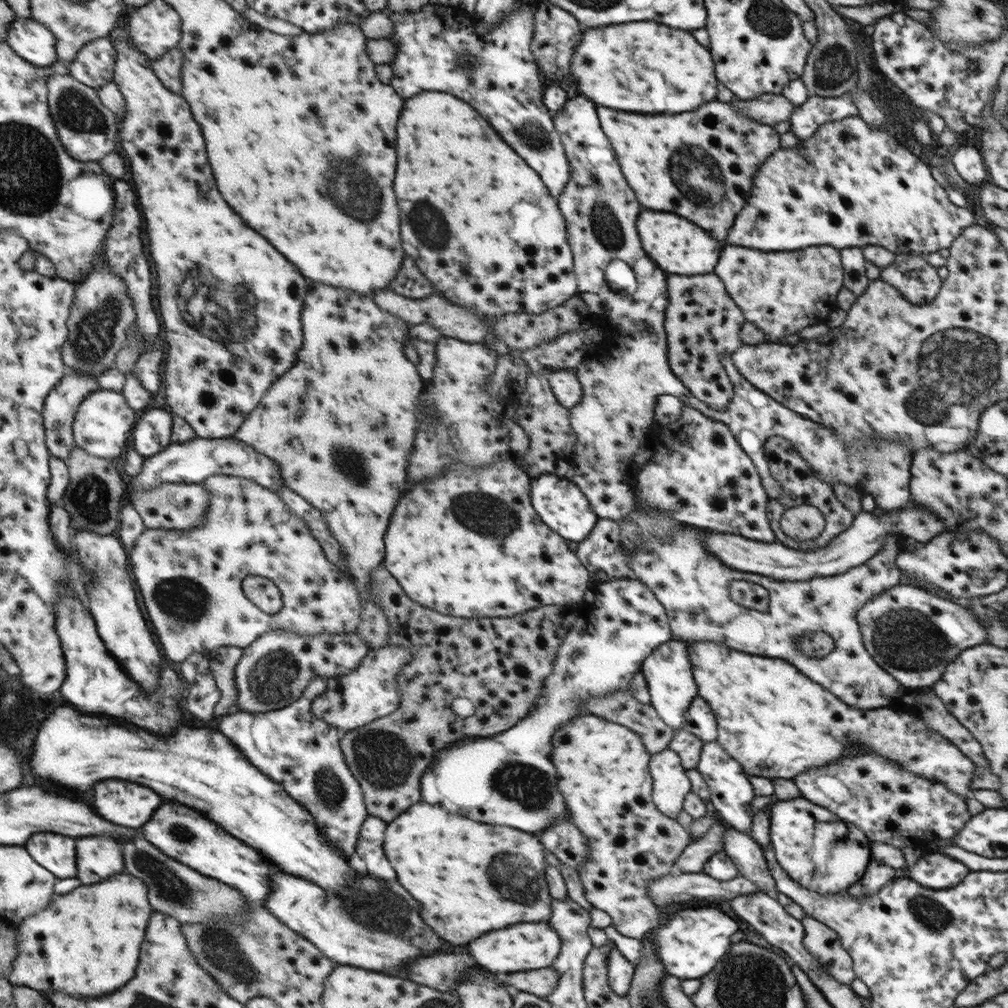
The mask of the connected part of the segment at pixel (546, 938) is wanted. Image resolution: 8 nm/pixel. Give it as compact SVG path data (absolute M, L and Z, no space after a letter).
M526 922L510 926L510 930L496 930L494 934L486 934L486 938L478 938L478 942L468 946L468 954L472 954L472 958L486 968L486 972L494 972L494 976L497 976L548 969L557 960L561 947L561 936L548 922Z

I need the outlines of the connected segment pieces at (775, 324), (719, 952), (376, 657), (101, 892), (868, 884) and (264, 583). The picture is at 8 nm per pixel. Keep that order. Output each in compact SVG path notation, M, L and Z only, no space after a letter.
M725 244L715 273L730 286L730 294L734 294L734 302L742 306L746 320L755 324L772 343L783 342L785 336L798 334L806 326L828 321L842 288L841 254L837 247L828 245L778 253Z
M708 906L676 912L671 918L668 916L668 921L664 925L649 933L658 960L665 964L667 974L684 981L702 979L702 976L712 971L712 968L720 962L720 958L728 952L730 936L734 932L738 932L738 922L724 914L724 910Z
M386 645L370 650L352 674L330 679L329 689L314 702L313 713L318 718L342 728L344 733L359 729L373 720L388 716L400 706L397 674L402 666L412 660L411 650L403 646Z
M118 874L102 884L81 886L70 893L57 894L48 909L26 919L20 929L15 928L21 956L9 977L13 985L27 986L44 994L64 991L78 998L96 998L118 992L137 977L150 920L156 910L150 898L149 884L135 874Z
M873 860L872 862L869 862L869 868L865 873L865 876L853 886L850 886L847 891L850 895L853 895L854 898L872 896L899 874L899 870L892 868L891 866L886 866L877 860Z
M254 576L244 582L245 593L268 614L278 614L285 605L281 588L264 576Z

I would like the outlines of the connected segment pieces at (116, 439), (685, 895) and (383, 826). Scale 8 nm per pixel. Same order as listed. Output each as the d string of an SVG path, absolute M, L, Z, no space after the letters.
M100 388L94 391L80 407L74 424L77 447L90 452L90 454L110 460L119 460L128 448L128 440L132 430L136 428L138 412L128 404L128 398L122 391L106 390Z
M704 872L700 873L683 873L680 876L667 874L660 878L655 878L649 882L650 896L657 907L668 907L672 902L688 902L688 900L730 900L740 895L764 891L754 884L751 880L744 878L739 873L733 880L724 881L716 880Z
M369 816L362 826L359 840L357 841L358 856L366 863L370 874L378 878L396 878L394 868L386 860L386 854L382 850L385 844L385 834L388 830L388 823L381 818Z

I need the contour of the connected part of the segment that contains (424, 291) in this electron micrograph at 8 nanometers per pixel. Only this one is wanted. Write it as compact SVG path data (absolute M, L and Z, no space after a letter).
M407 255L403 261L402 269L398 272L398 277L391 280L388 289L413 299L423 299L436 293L433 284Z

